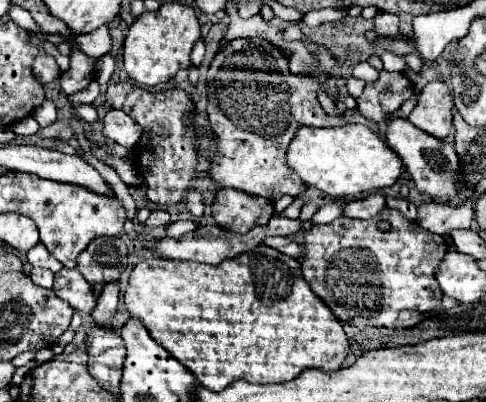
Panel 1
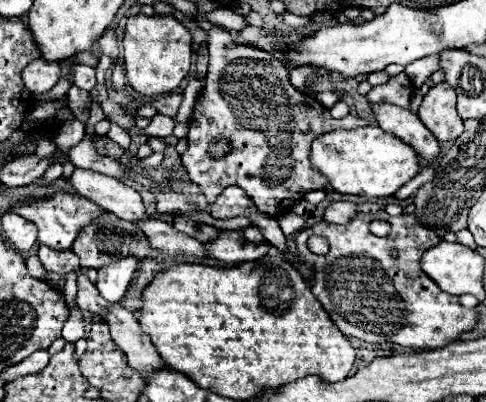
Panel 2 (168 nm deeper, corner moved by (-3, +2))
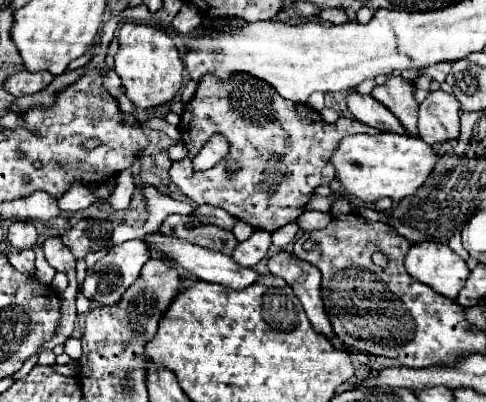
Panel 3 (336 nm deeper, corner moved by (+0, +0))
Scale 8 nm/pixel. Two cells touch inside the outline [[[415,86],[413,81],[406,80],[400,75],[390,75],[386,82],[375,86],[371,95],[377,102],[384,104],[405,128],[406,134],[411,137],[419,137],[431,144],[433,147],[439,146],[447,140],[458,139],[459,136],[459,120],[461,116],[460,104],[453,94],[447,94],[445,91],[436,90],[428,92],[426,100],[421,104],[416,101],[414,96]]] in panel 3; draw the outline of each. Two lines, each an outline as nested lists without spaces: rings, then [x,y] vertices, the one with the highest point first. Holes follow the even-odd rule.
[[[395,74],[387,77],[384,84],[375,86],[371,95],[398,118],[408,136],[419,137],[417,127],[419,103],[416,101],[414,92],[413,81]]]
[[[436,90],[428,92],[417,115],[419,138],[433,147],[447,140],[458,139],[460,104],[453,94]]]

